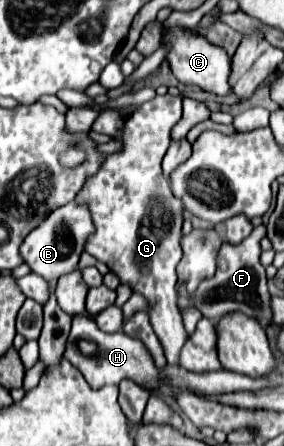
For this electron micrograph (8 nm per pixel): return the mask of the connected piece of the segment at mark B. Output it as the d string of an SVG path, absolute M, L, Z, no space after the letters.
M74 200L66 206L60 206L58 210L52 210L48 214L48 218L26 236L26 242L22 242L22 246L20 246L20 254L22 254L24 262L32 268L34 274L52 282L52 280L60 278L62 274L76 270L78 258L84 250L84 242L92 232L94 232L94 226L90 220L88 206L78 204Z

